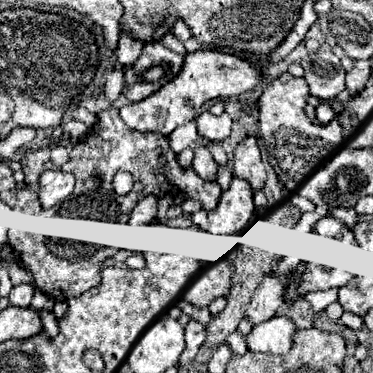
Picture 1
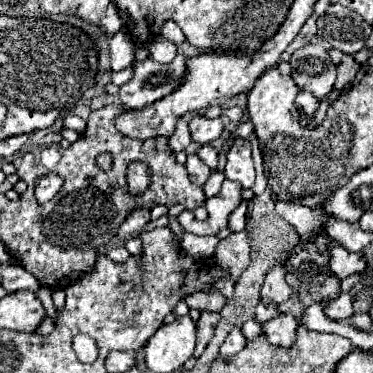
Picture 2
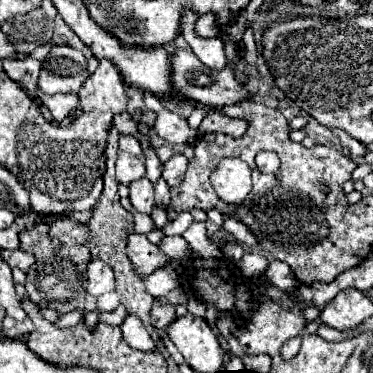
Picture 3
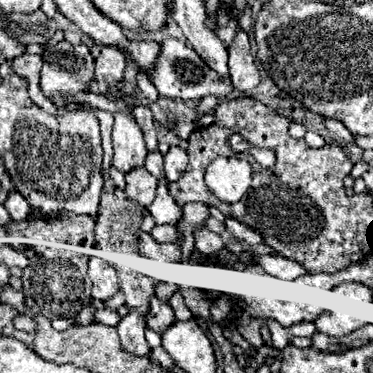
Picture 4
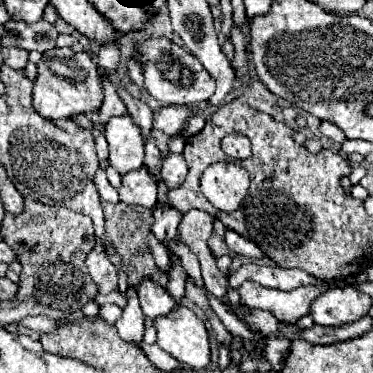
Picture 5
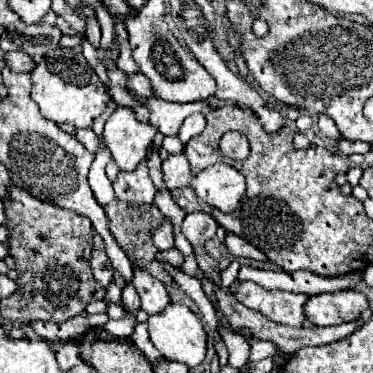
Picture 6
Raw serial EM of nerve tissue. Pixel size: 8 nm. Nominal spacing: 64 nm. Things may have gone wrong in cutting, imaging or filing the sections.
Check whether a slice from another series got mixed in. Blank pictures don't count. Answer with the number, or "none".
none

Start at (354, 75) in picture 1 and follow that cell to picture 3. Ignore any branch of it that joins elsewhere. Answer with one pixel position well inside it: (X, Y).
(60, 105)

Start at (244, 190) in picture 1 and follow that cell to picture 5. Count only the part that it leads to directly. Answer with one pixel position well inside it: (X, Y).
(138, 189)

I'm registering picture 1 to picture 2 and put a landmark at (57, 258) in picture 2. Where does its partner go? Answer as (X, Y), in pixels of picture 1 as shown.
(63, 272)

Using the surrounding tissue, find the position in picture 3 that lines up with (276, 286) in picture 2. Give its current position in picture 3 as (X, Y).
(96, 286)

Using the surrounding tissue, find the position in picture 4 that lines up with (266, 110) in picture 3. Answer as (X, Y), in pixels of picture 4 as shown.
(266, 107)

